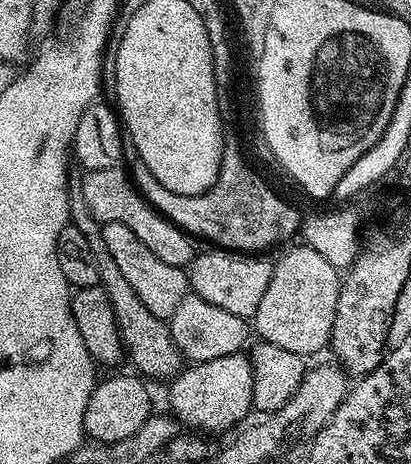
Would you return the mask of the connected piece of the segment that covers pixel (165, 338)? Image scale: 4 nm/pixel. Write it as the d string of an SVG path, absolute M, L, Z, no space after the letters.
M103 236L94 237L94 241L86 241L86 243L89 244L90 251L94 254L95 263L98 264L99 285L106 291L107 298L110 299L127 358L131 359L138 369L136 371L145 378L152 377L166 379L166 381L175 378L181 372L184 360L173 341L171 326L163 318L151 314L143 306L142 299L135 294L134 287L130 286L122 271L119 270L113 253L107 250Z

